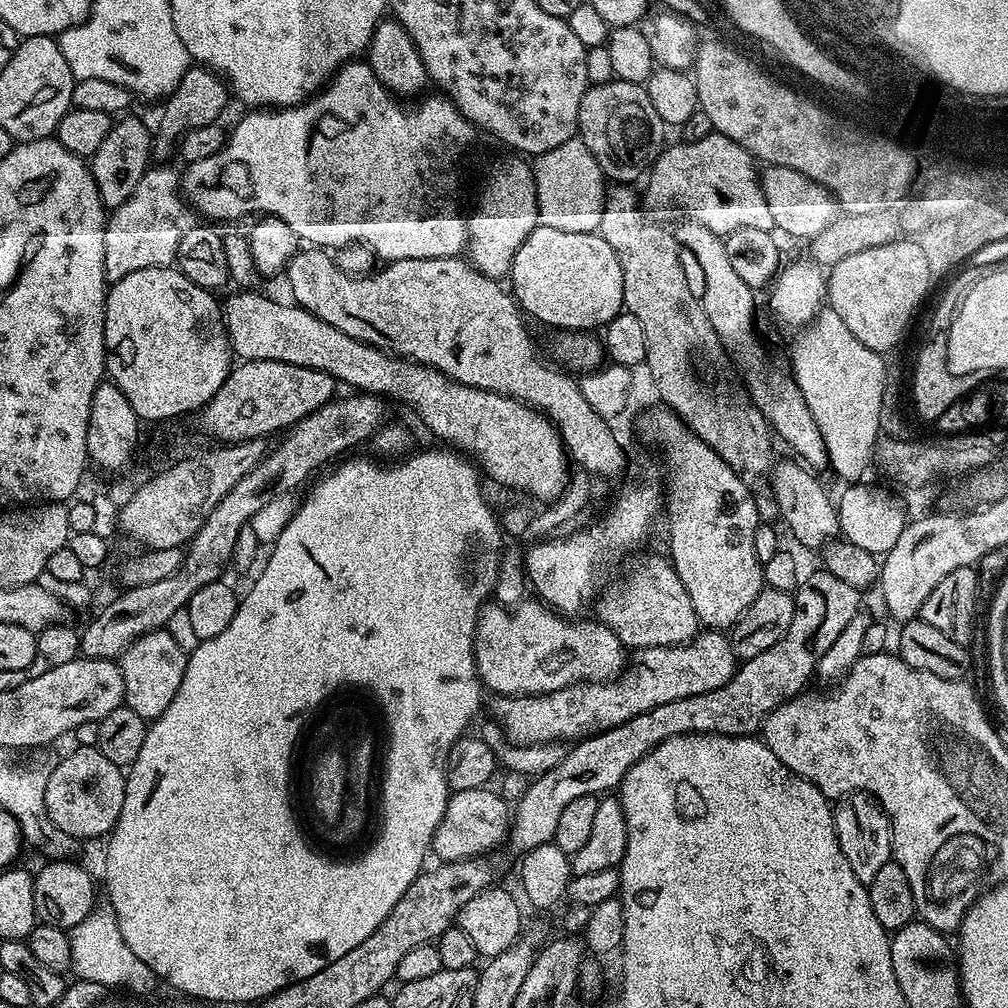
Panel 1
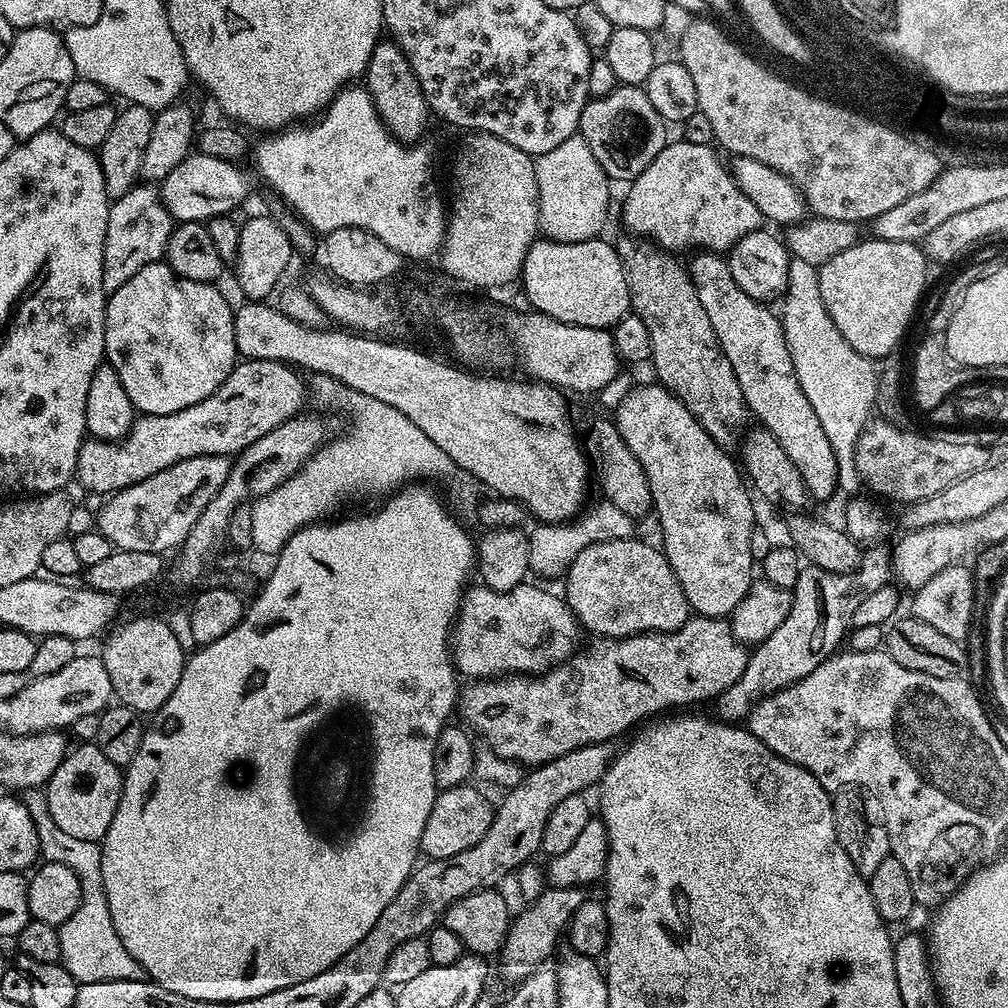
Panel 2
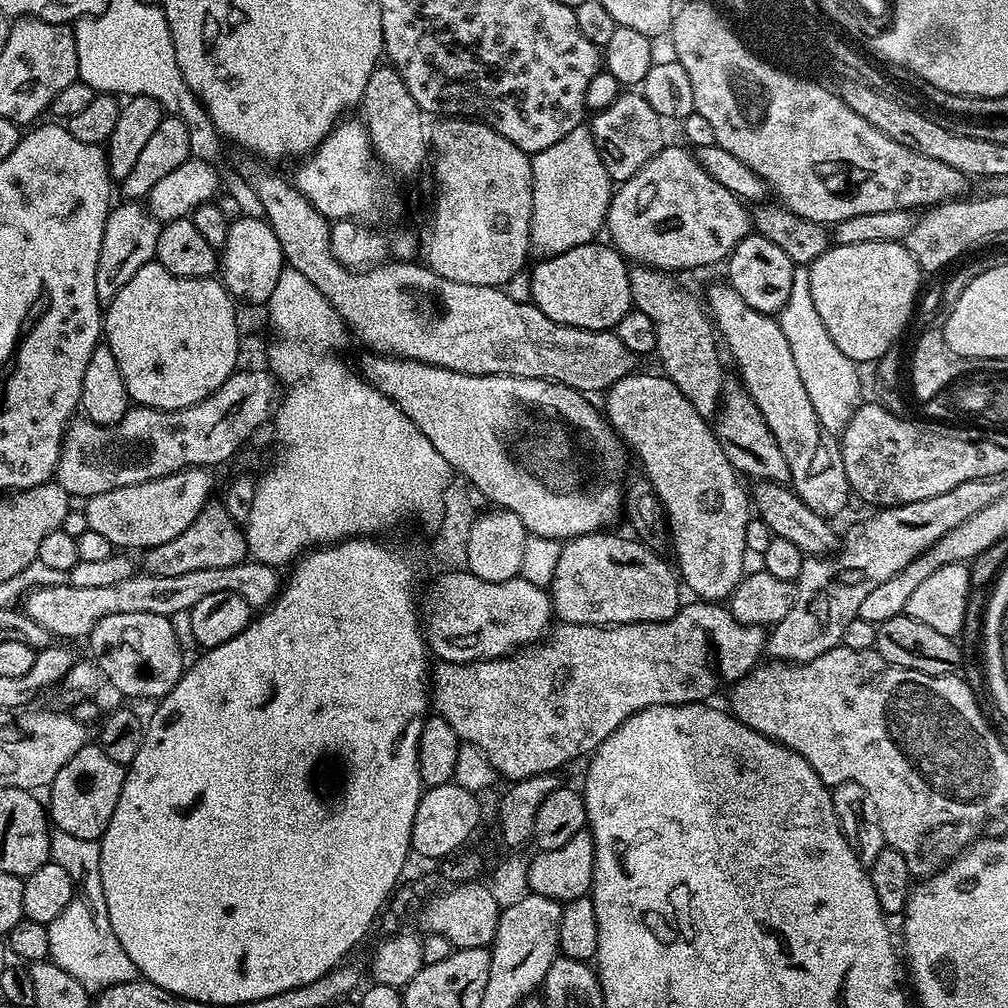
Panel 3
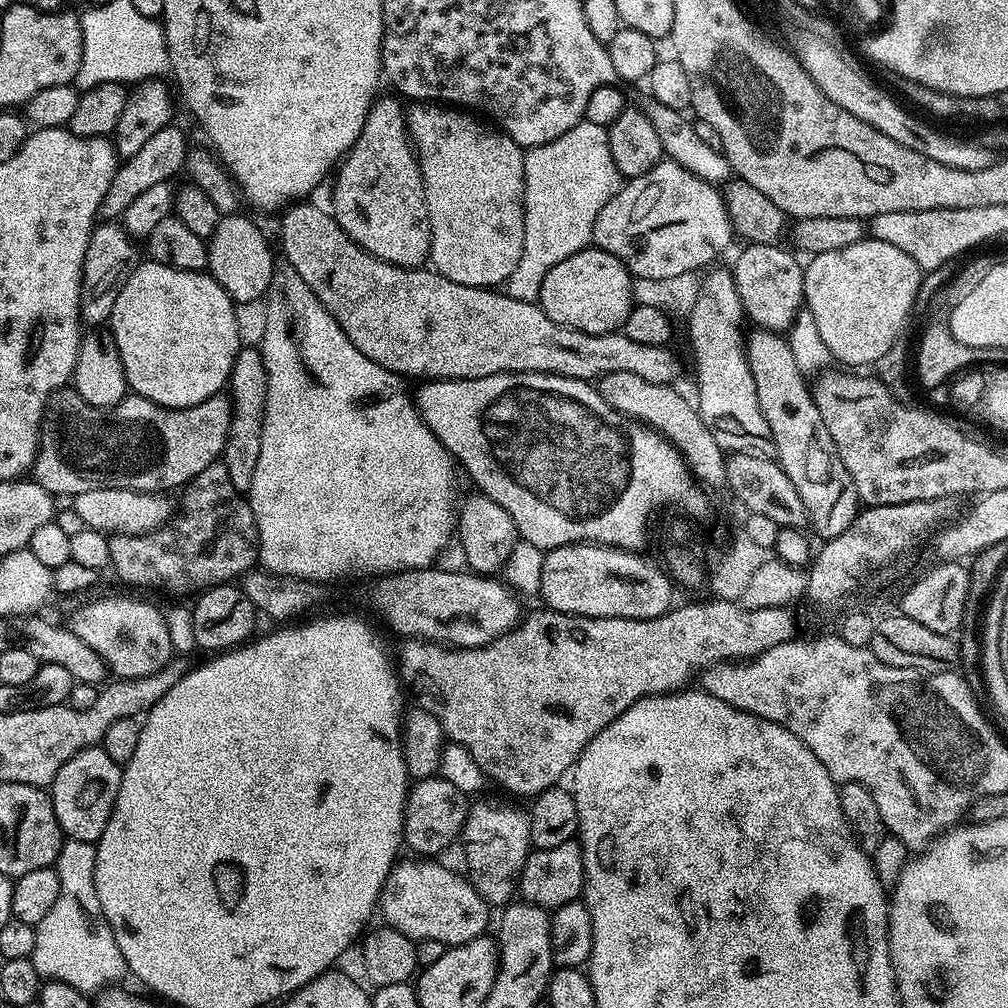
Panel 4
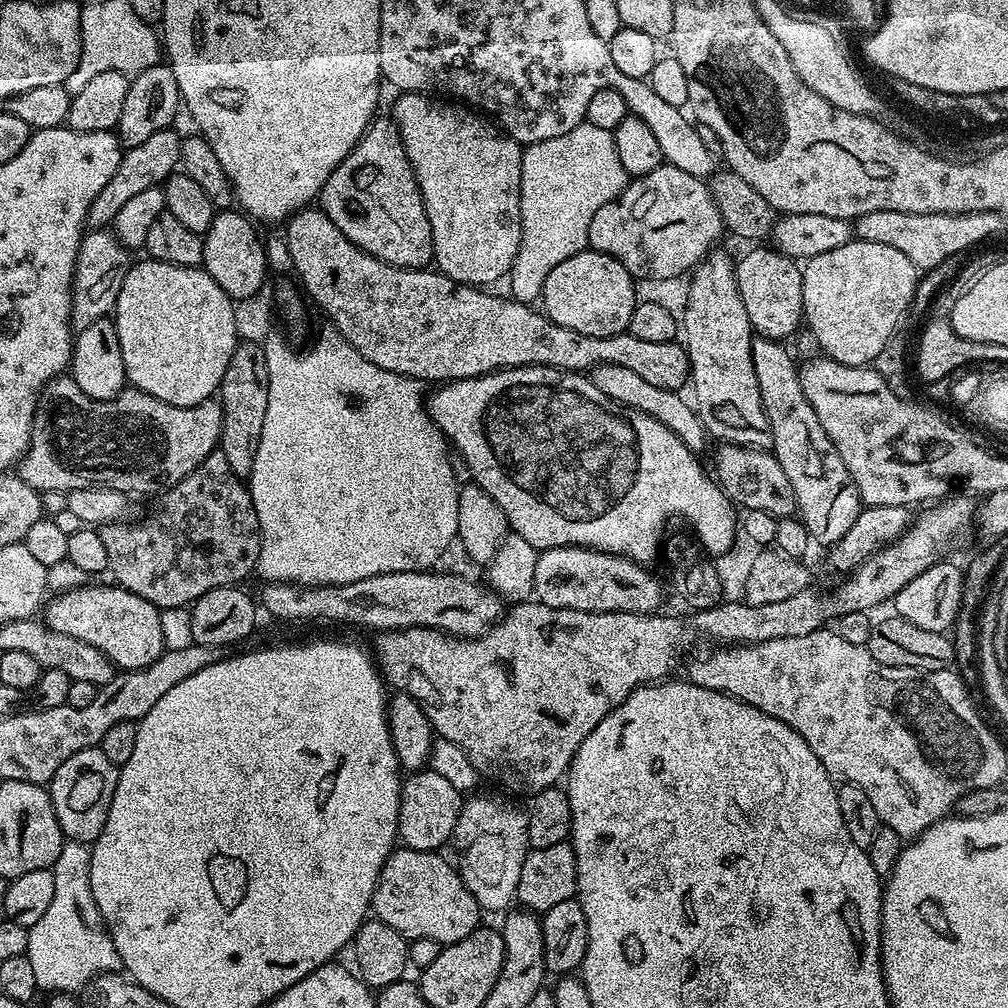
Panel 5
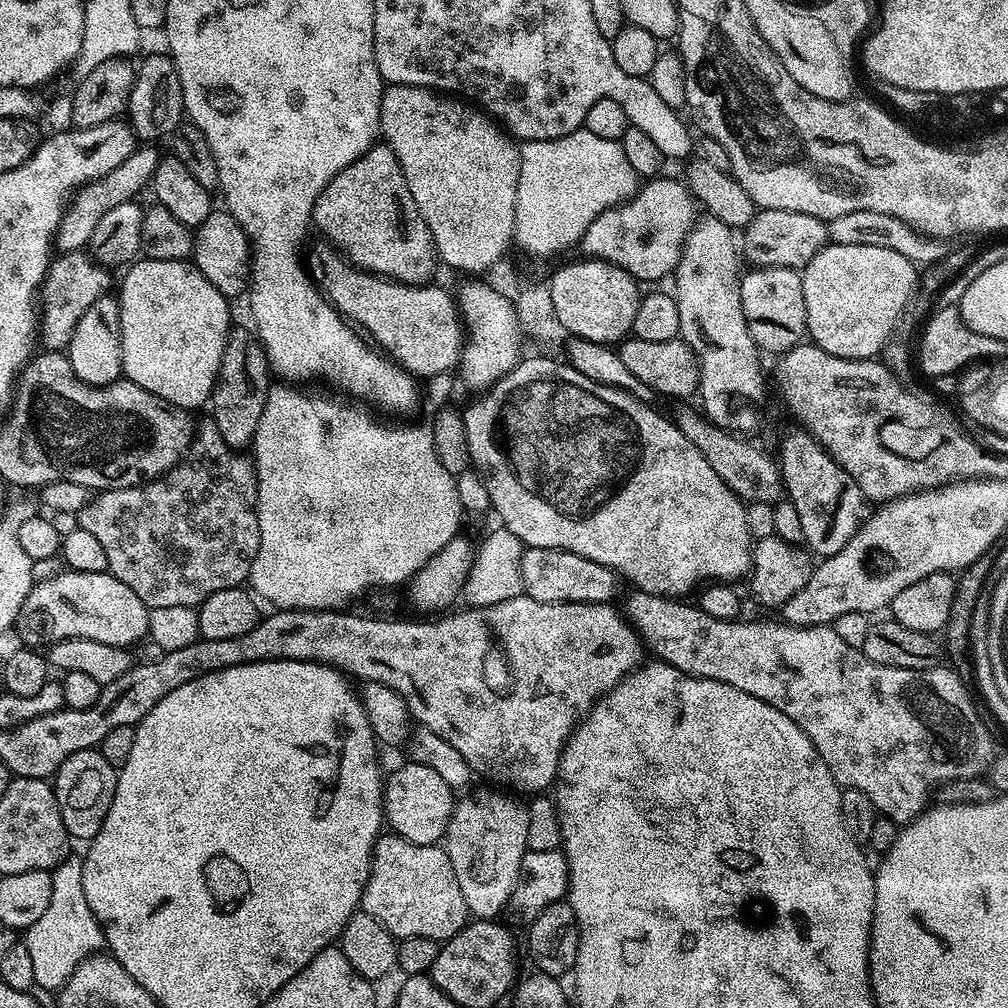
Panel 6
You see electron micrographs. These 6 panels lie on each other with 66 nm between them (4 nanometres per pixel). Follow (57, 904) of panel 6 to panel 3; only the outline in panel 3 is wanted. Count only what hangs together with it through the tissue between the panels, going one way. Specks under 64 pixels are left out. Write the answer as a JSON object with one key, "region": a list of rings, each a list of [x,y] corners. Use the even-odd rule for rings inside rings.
{"region":[[[56,830],[49,835],[48,846],[50,848],[49,861],[62,866],[62,870],[70,874],[75,895],[84,903],[84,908],[69,906],[66,910],[62,910],[62,914],[58,914],[58,918],[54,918],[54,922],[48,924],[48,959],[60,966],[62,970],[66,970],[66,974],[78,978],[78,982],[82,982],[89,990],[109,988],[115,984],[137,979],[138,973],[134,962],[130,962],[126,950],[122,950],[122,942],[114,938],[114,930],[110,926],[110,914],[106,914],[106,898],[102,894],[102,874],[100,873],[99,840],[74,838],[74,834]]]}

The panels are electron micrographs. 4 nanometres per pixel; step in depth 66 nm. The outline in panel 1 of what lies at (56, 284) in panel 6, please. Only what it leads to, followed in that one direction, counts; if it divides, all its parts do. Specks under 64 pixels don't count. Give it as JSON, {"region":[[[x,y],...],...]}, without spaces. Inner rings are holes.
{"region":[[[168,166],[149,167],[134,194],[130,194],[122,206],[111,209],[104,226],[105,281],[121,280],[126,274],[134,274],[134,270],[169,267],[176,259],[186,232],[197,227],[197,213],[182,195],[181,173],[164,167]]]}

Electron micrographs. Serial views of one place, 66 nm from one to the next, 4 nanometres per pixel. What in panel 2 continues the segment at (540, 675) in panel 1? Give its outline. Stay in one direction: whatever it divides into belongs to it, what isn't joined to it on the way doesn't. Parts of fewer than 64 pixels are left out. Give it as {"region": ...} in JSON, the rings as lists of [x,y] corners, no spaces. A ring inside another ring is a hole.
{"region":[[[531,582],[520,583],[509,592],[496,592],[485,586],[469,587],[460,602],[460,612],[450,637],[450,651],[461,677],[472,676],[476,680],[499,678],[513,674],[539,674],[548,672],[564,663],[577,651],[576,643],[582,635],[582,627],[576,615],[559,595],[547,592]]]}

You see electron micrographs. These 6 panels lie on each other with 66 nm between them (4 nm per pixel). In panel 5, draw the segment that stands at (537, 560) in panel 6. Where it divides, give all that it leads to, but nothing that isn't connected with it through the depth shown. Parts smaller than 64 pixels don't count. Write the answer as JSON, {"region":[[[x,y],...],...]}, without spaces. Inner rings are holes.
{"region":[[[545,548],[534,566],[534,596],[551,608],[569,608],[587,612],[638,612],[652,614],[660,604],[660,584],[643,564],[635,564],[625,556],[598,552],[594,548]]]}

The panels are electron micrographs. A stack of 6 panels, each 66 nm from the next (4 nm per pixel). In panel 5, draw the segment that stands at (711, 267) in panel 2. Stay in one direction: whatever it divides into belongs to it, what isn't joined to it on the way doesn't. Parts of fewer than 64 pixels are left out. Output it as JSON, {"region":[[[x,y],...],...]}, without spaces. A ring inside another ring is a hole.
{"region":[[[756,338],[752,342],[754,374],[758,378],[758,390],[762,394],[762,406],[772,427],[771,451],[782,466],[782,470],[786,470],[786,478],[790,478],[798,519],[804,523],[817,545],[831,546],[840,541],[842,534],[846,534],[850,526],[854,526],[854,518],[858,518],[858,514],[862,511],[862,501],[846,470],[846,462],[842,462],[838,450],[834,450],[834,442],[830,442],[826,430],[822,430],[822,422],[818,422],[818,414],[814,406],[810,406],[810,402],[806,402],[806,396],[802,394],[797,361],[792,361],[791,354],[784,347],[781,341],[767,338]]]}

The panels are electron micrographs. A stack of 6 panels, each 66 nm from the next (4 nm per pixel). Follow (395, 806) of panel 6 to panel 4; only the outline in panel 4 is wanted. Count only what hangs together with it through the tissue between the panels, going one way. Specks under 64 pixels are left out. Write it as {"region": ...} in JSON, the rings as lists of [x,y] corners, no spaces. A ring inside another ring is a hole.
{"region":[[[439,775],[429,780],[417,780],[409,787],[408,801],[404,807],[404,844],[409,853],[420,858],[436,858],[443,848],[457,843],[463,833],[464,823],[470,807],[469,797],[454,782],[445,780]]]}

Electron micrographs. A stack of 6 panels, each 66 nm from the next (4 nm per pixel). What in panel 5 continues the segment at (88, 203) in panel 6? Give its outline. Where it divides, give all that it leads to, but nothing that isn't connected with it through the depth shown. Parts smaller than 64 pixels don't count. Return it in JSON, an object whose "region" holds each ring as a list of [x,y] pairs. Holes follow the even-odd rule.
{"region":[[[163,128],[158,130],[158,134],[146,138],[146,142],[142,142],[142,146],[127,149],[121,155],[120,165],[114,178],[110,178],[110,182],[106,182],[106,186],[102,186],[102,194],[98,194],[98,198],[94,198],[88,211],[87,227],[92,230],[107,229],[115,221],[118,210],[122,210],[122,206],[126,206],[126,202],[130,202],[130,198],[142,194],[142,190],[161,187],[164,181],[181,167],[181,141],[182,136],[176,133],[176,130]]]}

